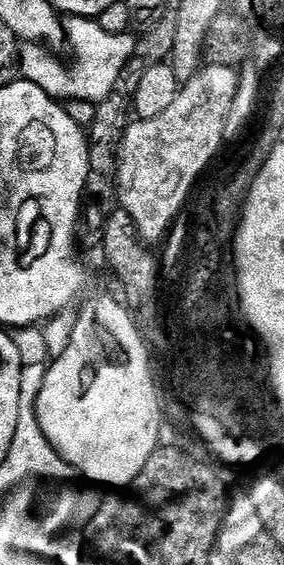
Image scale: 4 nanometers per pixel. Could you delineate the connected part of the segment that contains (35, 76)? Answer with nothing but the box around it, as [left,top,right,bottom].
[19,16,136,102]

